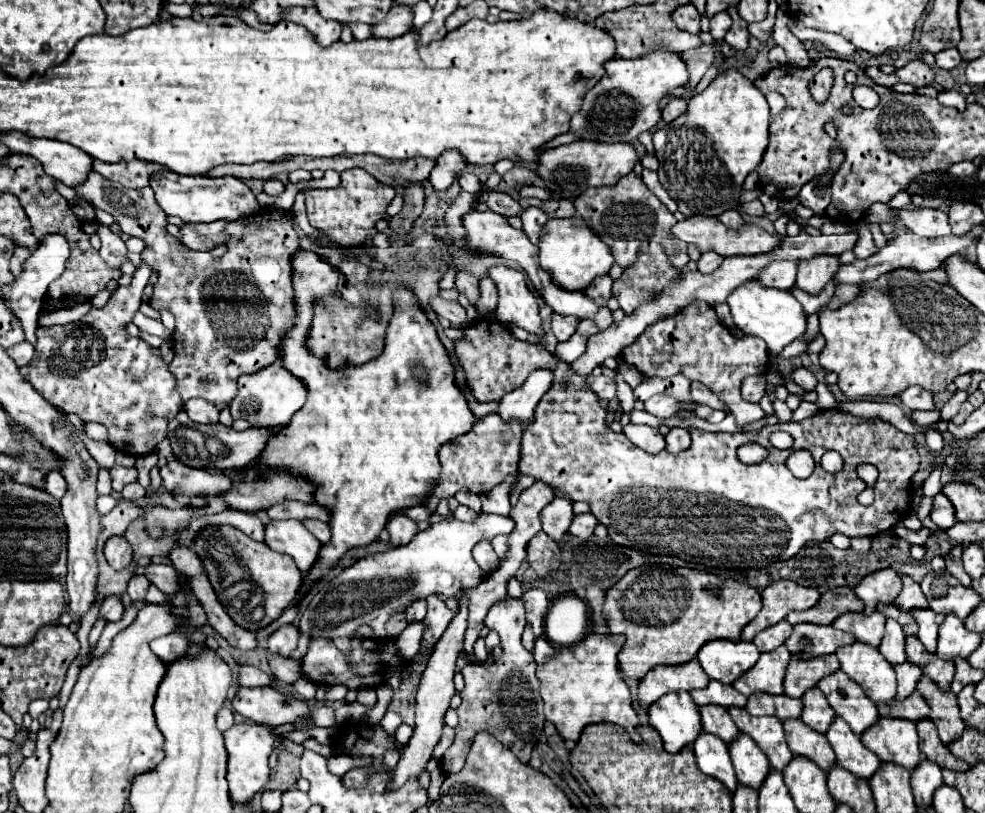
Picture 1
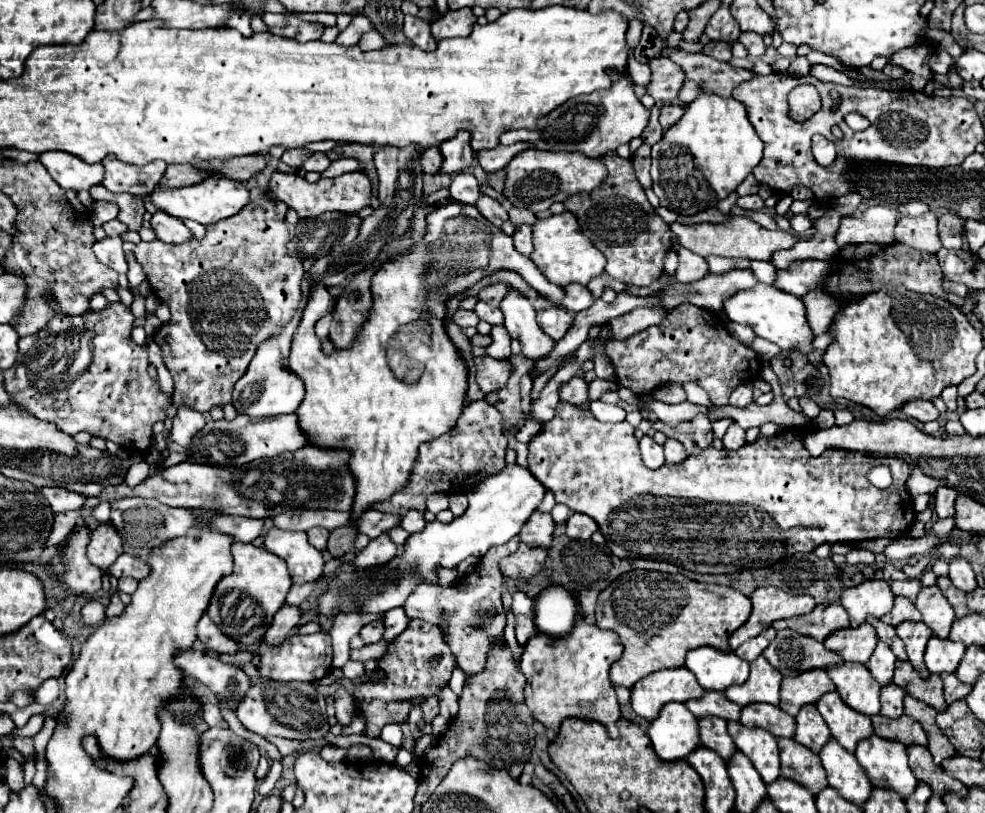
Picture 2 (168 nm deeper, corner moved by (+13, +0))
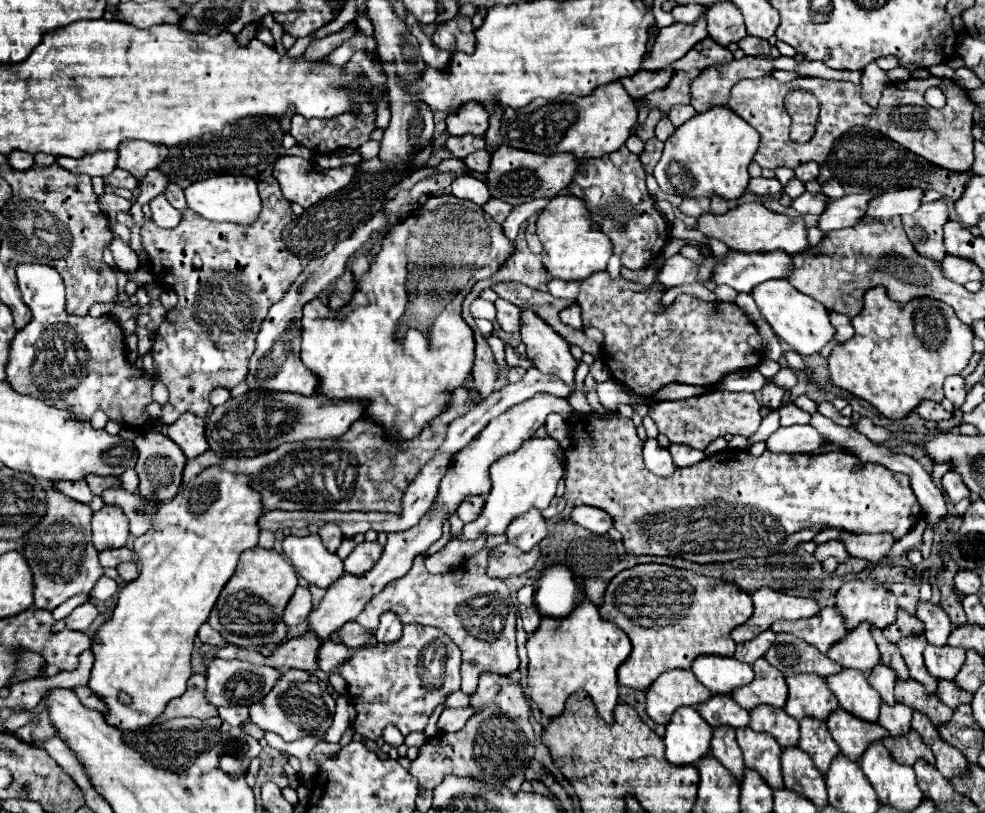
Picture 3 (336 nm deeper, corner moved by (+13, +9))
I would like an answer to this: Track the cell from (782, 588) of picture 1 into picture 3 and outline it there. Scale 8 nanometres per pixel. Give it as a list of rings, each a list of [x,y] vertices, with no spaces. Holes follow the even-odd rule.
[[[760,588],[752,594],[754,614],[752,618],[732,630],[732,640],[736,644],[754,640],[754,636],[768,630],[776,620],[800,620],[810,618],[820,612],[818,604],[812,598],[788,596],[782,592],[774,592],[772,588]]]

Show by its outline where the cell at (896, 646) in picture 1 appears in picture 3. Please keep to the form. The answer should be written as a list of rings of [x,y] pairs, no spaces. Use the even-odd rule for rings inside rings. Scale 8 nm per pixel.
[[[882,662],[876,664],[876,668],[868,676],[868,682],[880,694],[882,702],[886,702],[886,704],[894,704],[896,702],[894,700],[894,682],[896,682],[896,676],[894,676],[892,668],[884,666]]]

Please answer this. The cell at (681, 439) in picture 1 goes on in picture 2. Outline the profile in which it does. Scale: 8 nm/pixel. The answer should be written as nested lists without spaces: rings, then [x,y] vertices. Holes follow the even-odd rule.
[[[666,439],[664,455],[666,455],[668,463],[680,463],[680,461],[684,461],[688,457],[684,445],[680,441],[676,441],[676,439]]]

